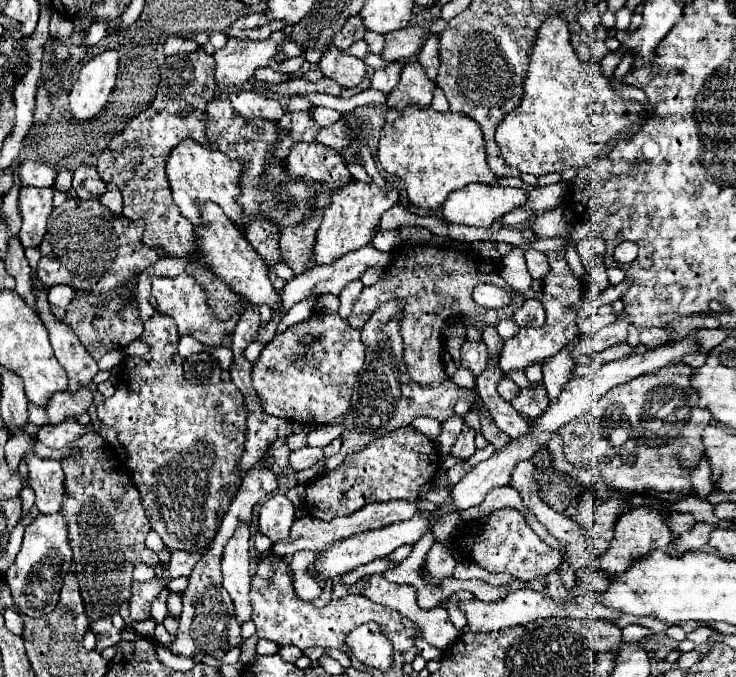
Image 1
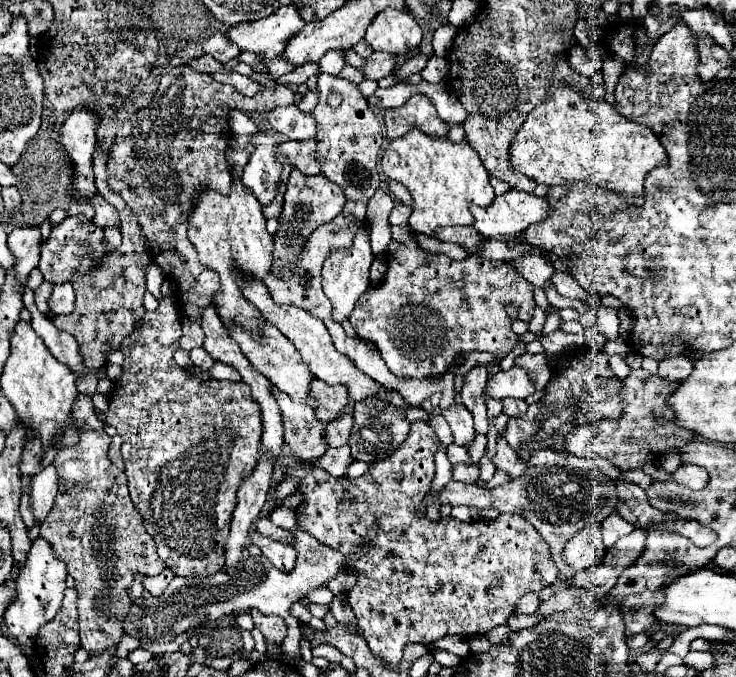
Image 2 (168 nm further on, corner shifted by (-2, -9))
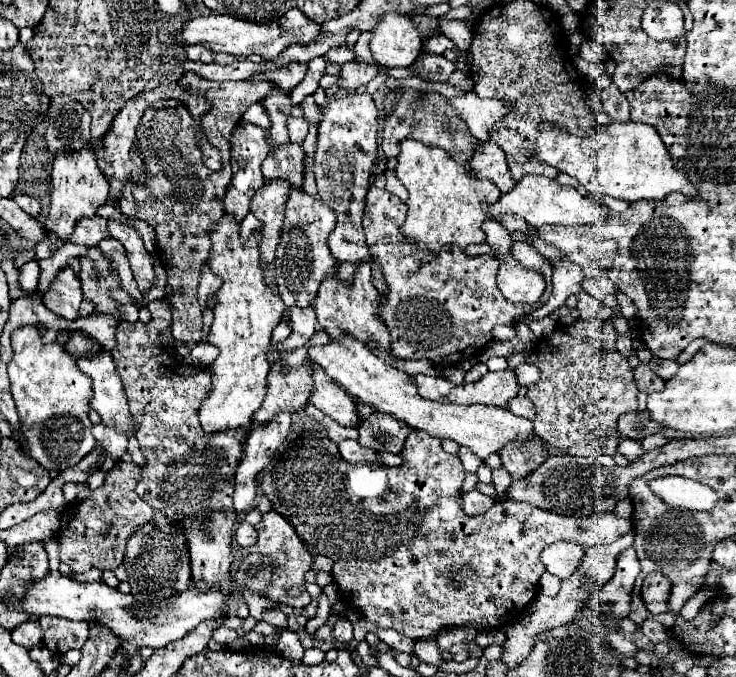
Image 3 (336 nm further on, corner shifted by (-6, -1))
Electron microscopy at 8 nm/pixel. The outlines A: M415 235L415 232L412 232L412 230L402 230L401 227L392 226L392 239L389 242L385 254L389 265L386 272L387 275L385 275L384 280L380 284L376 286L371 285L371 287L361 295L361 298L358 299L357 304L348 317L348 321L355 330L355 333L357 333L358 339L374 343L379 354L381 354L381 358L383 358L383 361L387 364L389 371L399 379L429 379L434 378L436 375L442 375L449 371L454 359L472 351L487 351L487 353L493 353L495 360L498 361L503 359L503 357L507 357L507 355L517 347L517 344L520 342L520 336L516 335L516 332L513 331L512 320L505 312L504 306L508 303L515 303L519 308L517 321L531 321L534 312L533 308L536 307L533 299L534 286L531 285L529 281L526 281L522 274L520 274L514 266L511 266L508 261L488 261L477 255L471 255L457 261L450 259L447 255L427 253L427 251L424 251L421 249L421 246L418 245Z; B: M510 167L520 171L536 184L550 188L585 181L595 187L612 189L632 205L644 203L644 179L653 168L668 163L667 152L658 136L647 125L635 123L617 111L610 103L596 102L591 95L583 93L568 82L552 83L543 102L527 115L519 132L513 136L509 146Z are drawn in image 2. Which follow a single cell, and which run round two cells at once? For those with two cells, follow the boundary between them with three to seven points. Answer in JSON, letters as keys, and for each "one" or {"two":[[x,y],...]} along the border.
{"A":"one","B":"one"}

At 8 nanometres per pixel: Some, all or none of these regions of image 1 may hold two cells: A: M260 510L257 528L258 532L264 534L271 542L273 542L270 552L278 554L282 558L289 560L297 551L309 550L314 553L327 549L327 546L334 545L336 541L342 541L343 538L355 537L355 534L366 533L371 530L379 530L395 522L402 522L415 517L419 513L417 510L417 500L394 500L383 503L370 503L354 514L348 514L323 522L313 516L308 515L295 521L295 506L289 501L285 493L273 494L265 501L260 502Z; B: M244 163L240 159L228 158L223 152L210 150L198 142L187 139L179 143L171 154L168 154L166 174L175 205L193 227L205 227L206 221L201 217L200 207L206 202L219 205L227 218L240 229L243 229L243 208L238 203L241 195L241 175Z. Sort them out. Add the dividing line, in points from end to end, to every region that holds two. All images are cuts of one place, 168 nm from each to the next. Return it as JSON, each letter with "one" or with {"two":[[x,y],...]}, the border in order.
{"A":{"two":[[296,521],[289,528],[286,537],[273,543]]},"B":"one"}

